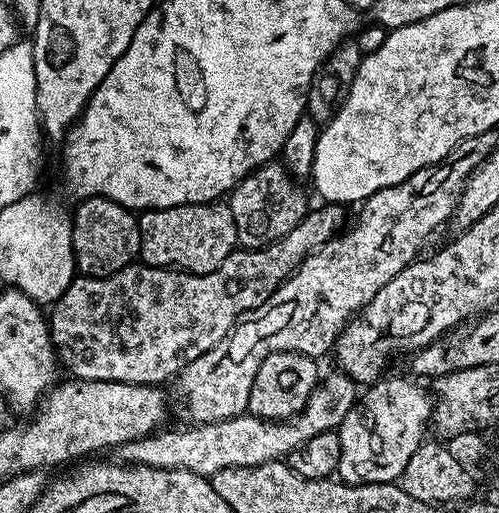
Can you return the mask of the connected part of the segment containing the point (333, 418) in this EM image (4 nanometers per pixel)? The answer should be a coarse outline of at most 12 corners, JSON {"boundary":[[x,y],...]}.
{"boundary":[[334,370],[290,420],[243,414],[124,442],[122,462],[207,478],[281,461],[341,428],[359,389]]}

